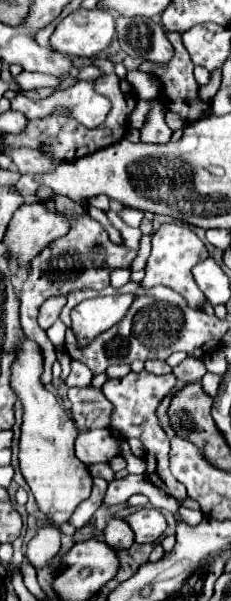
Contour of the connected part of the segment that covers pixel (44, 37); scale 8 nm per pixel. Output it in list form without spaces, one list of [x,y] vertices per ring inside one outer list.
[[[56,19],[56,21],[52,21],[52,25],[46,25],[44,29],[36,31],[34,37],[36,37],[36,43],[38,43],[38,45],[42,45],[42,47],[50,47],[50,45],[48,45],[48,37],[52,35],[52,31],[54,31],[54,27],[56,27],[58,21],[60,21],[60,19]]]

